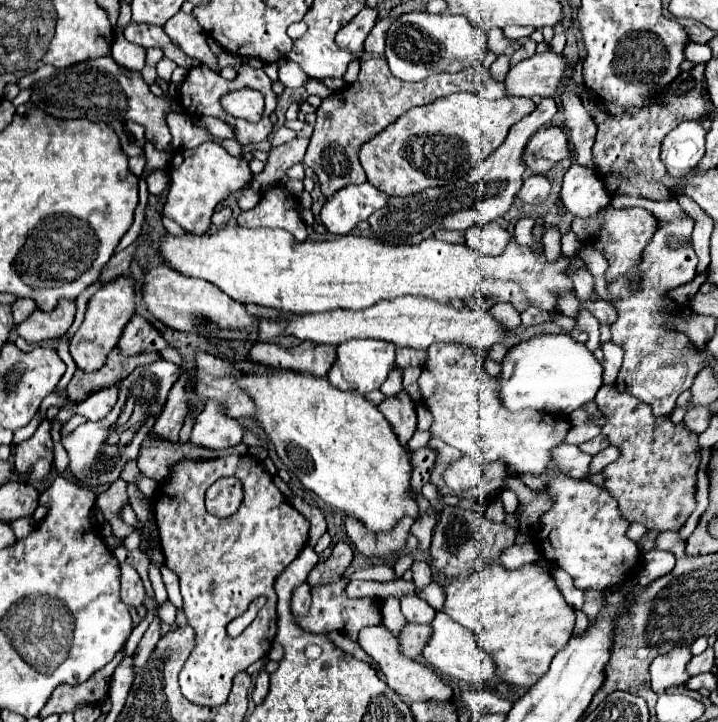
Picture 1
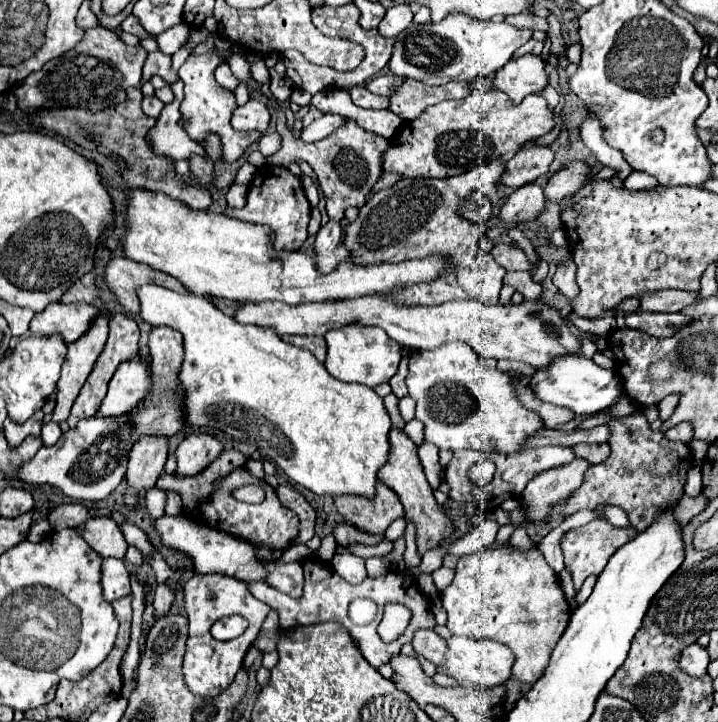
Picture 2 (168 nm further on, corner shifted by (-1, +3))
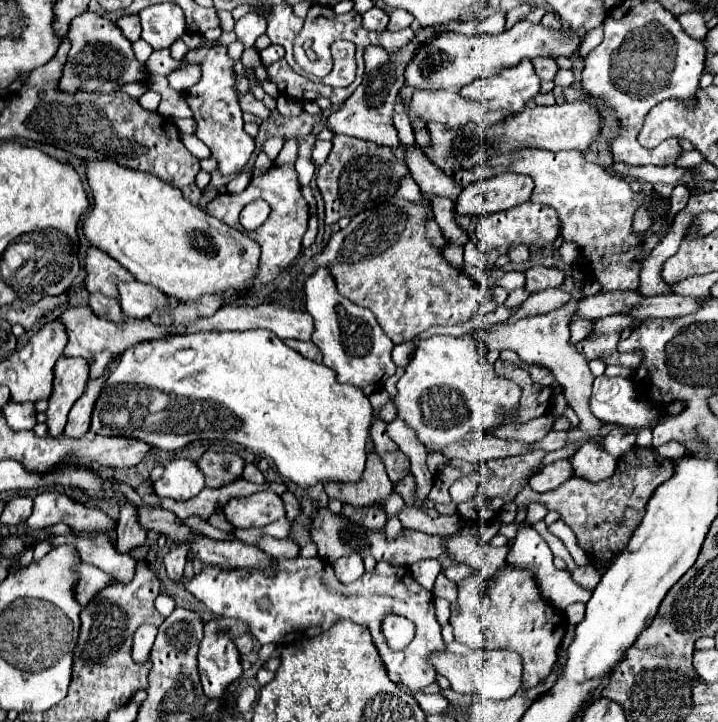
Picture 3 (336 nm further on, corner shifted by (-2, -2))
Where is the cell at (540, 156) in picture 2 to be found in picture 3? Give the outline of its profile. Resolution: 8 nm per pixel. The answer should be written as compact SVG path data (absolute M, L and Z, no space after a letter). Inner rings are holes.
M500 173L490 181L476 181L462 189L456 199L454 211L458 215L484 217L496 211L506 211L516 205L522 205L532 195L532 179L528 175Z

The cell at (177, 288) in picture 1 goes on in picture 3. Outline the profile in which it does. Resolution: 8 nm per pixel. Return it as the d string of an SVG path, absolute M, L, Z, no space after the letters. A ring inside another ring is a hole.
M88 247L86 251L86 261L84 261L86 277L84 277L84 287L90 293L104 293L108 297L116 299L116 283L124 279L132 279L128 271L116 263L108 253L100 251L98 247Z

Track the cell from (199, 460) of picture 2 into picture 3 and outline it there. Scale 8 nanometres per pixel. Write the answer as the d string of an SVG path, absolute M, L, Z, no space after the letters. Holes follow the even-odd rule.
M174 459L166 465L164 475L154 483L158 497L188 501L204 489L204 475L190 459Z

